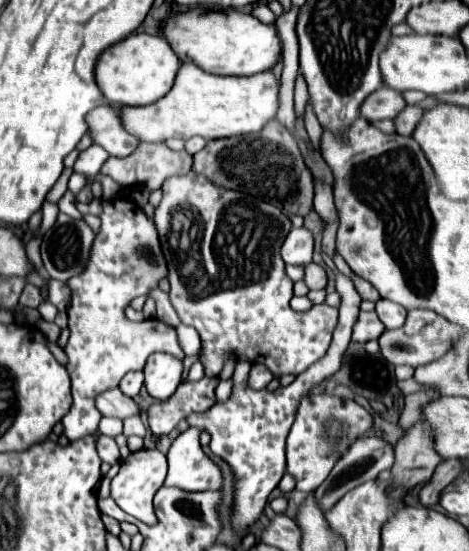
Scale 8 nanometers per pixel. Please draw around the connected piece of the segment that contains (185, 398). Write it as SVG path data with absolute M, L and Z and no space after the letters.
M205 377L201 381L183 381L173 397L163 403L155 403L147 409L151 431L155 435L167 435L179 421L187 419L191 413L207 411L209 407L213 407L217 403L217 385L217 377Z

